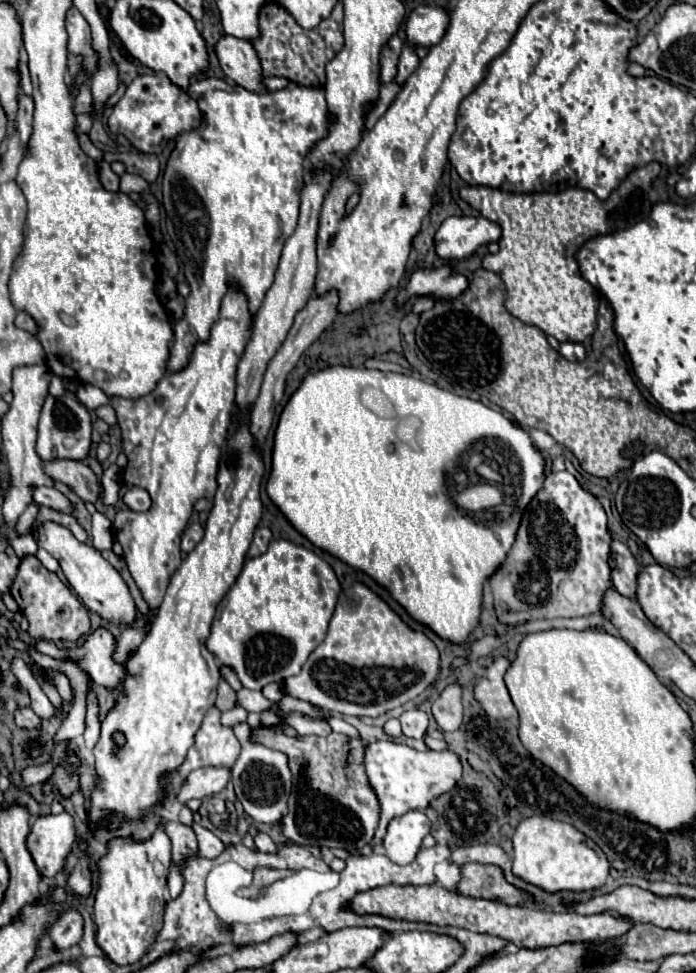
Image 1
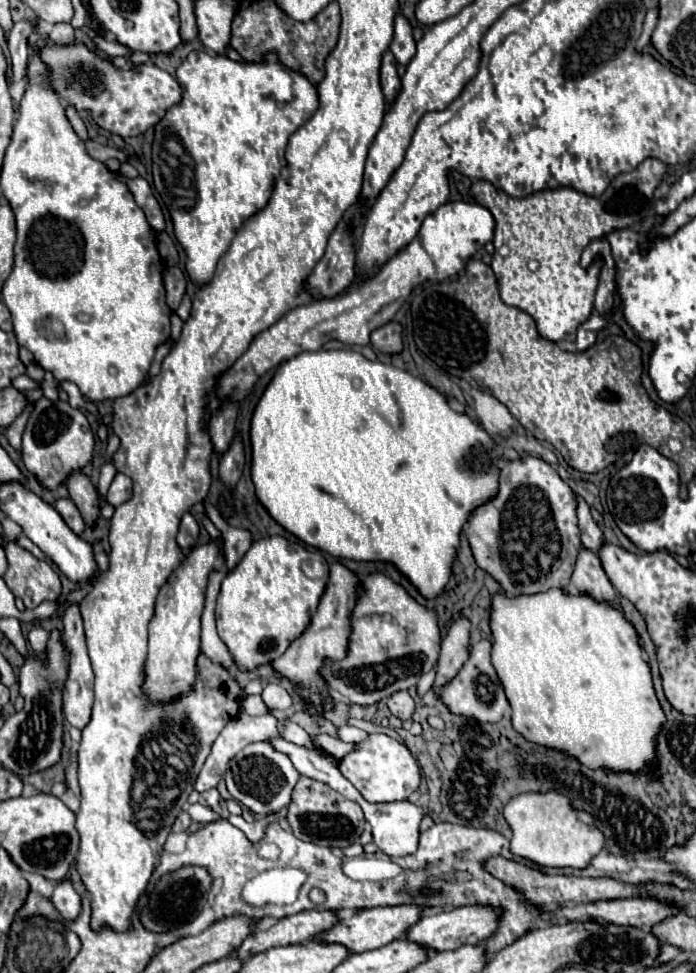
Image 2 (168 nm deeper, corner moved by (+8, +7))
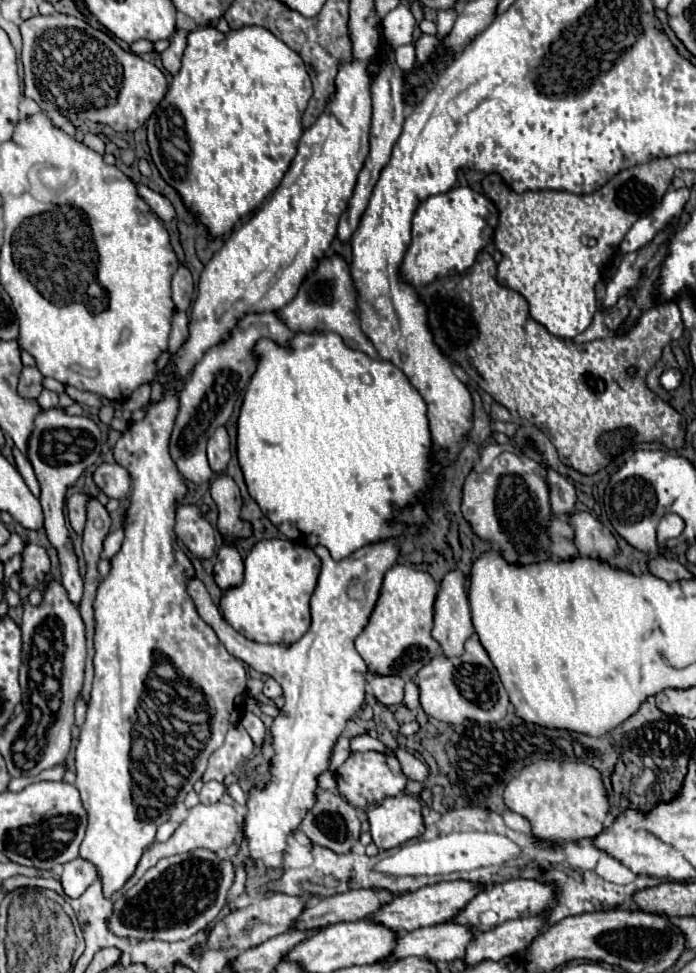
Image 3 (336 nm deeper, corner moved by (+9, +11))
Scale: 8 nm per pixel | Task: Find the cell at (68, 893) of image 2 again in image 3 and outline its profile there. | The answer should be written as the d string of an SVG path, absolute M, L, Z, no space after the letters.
M78 857L64 865L60 881L62 881L64 893L68 897L80 897L96 877L98 877L96 867L92 867L92 863L88 863L88 859Z

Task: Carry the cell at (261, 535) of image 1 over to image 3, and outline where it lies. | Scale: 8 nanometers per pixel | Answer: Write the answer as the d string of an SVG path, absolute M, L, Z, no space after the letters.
M222 545L218 549L218 559L214 565L214 581L222 591L238 587L242 583L242 557L234 545Z

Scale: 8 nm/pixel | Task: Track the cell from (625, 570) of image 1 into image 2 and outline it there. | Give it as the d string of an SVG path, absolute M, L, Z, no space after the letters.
M579 497L579 507L577 507L577 517L579 517L579 529L581 529L581 541L583 541L583 547L597 553L605 543L605 535L603 531L597 527L597 523L593 521L591 517L591 511L589 511L589 505Z

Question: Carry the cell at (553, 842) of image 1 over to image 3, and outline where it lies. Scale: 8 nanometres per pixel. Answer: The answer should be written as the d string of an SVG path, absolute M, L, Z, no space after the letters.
M540 759L522 767L506 785L504 803L532 823L534 837L550 843L596 837L604 829L604 819L610 809L608 795L604 795L604 783L600 783L600 771L586 763L556 759Z

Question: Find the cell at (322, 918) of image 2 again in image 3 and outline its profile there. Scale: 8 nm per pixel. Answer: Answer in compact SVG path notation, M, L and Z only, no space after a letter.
M356 889L340 895L320 897L304 909L294 929L314 929L340 921L368 919L380 907L388 905L392 899L394 895L390 891L380 891L380 889Z

